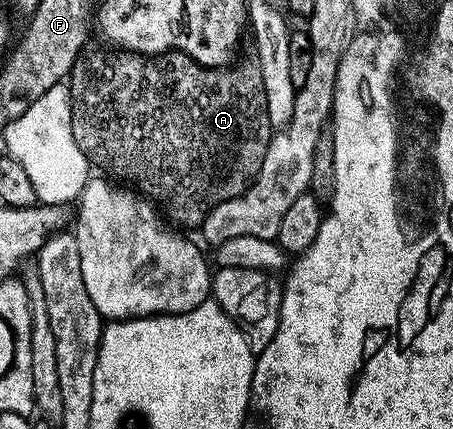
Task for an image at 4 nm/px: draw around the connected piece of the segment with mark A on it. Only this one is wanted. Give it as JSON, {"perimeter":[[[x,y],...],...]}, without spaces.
{"perimeter":[[[105,51],[109,53],[93,53],[78,57],[73,64],[73,71],[67,78],[69,94],[73,97],[73,134],[79,151],[94,166],[97,165],[106,174],[128,183],[138,194],[144,195],[174,226],[193,225],[199,227],[212,209],[219,203],[227,203],[227,199],[235,199],[243,195],[253,184],[263,167],[263,159],[267,155],[267,147],[271,136],[271,126],[267,115],[267,91],[263,91],[263,75],[259,72],[256,59],[249,59],[242,65],[230,64],[220,69],[208,69],[205,65],[193,61],[183,53],[176,51],[162,56],[160,59],[146,59],[144,56],[124,51]]]}

